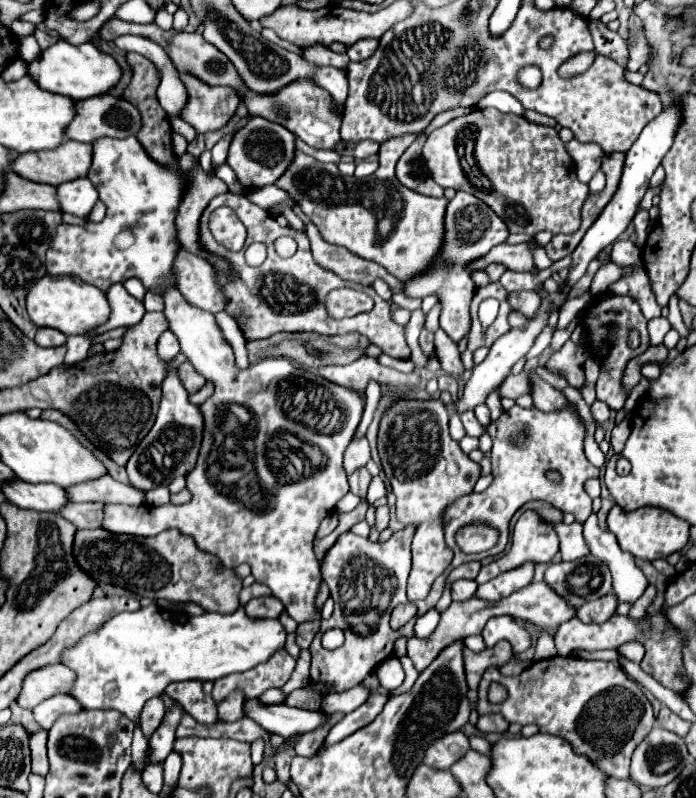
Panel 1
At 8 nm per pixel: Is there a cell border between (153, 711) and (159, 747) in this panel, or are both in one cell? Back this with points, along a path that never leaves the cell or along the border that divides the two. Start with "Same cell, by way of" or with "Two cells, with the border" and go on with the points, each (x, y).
Two cells, with the border (148, 738), (149, 736), (152, 736), (152, 733), (154, 733), (154, 731), (156, 731), (156, 729), (158, 729), (158, 727), (162, 724), (166, 710)

